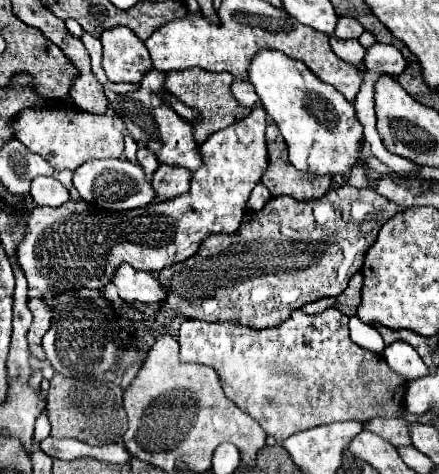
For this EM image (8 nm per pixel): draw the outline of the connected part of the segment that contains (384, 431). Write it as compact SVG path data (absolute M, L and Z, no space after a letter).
M373 418L369 422L363 424L369 432L385 438L387 442L391 442L393 446L407 446L411 444L411 436L409 436L409 422L405 422L403 418Z

